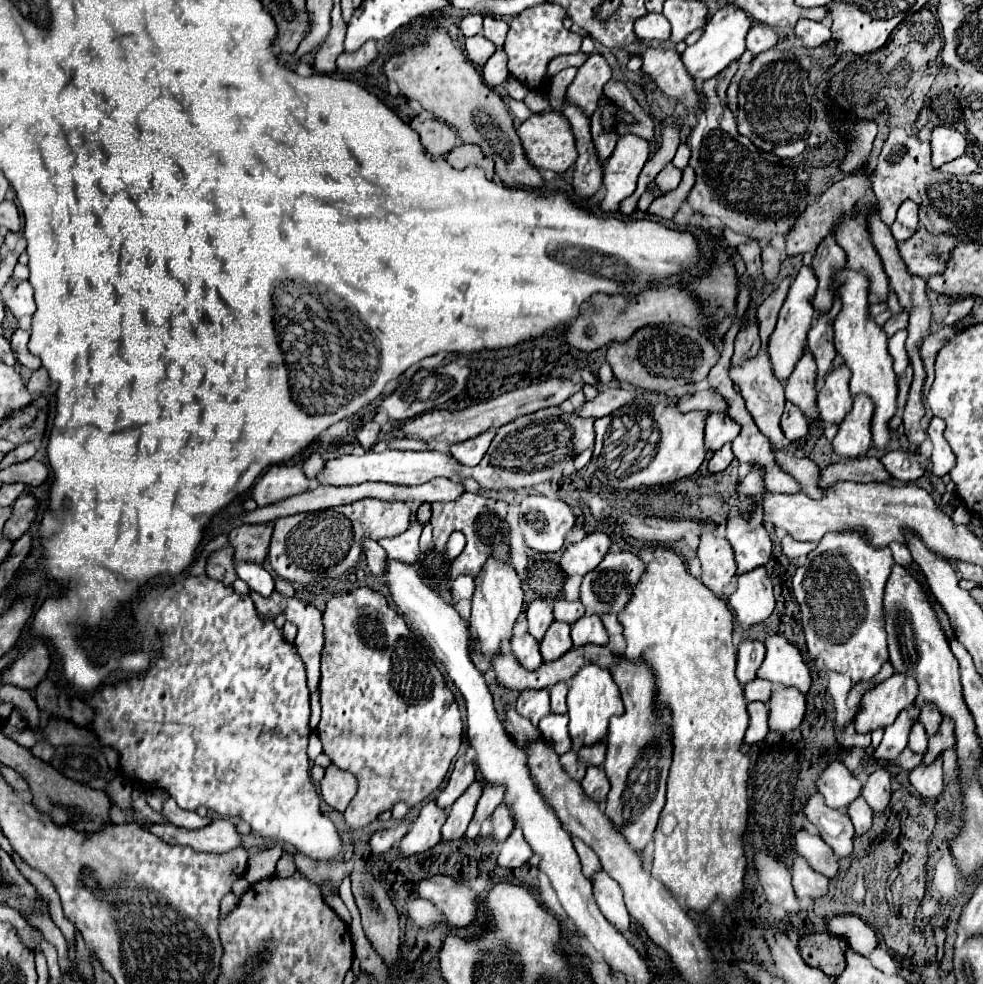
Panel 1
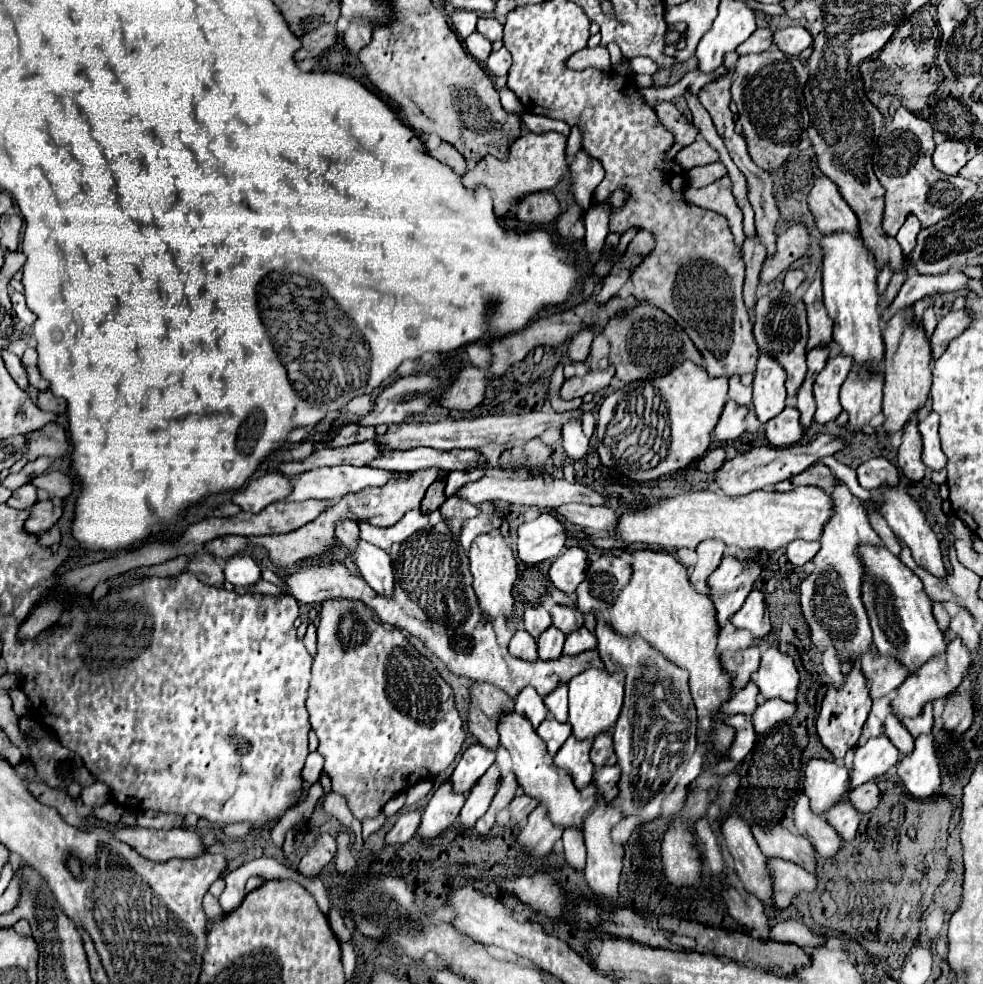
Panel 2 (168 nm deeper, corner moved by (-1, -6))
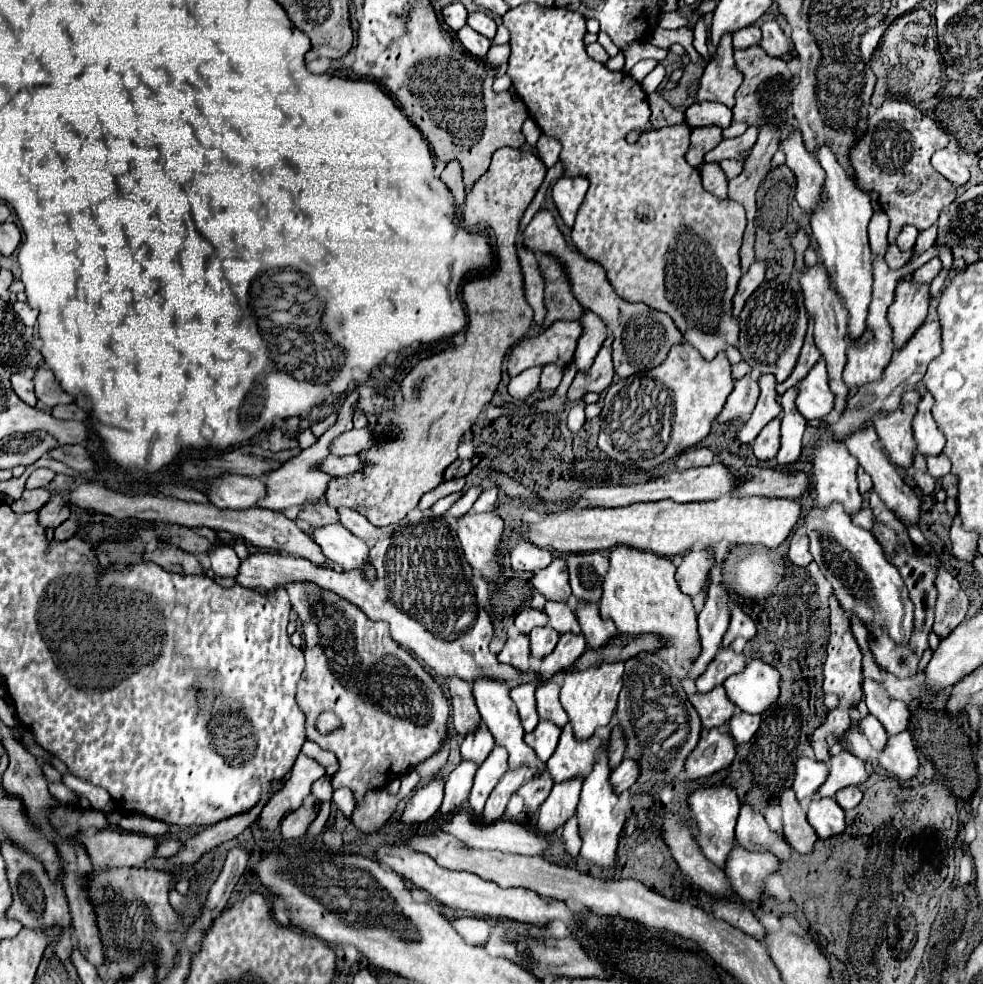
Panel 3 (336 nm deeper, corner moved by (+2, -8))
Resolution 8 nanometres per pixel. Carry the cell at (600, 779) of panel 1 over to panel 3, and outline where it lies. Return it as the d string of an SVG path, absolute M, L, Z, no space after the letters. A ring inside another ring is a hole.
M623 759L611 773L611 785L617 795L627 791L637 779L639 779L639 767L637 763L633 763L633 759Z

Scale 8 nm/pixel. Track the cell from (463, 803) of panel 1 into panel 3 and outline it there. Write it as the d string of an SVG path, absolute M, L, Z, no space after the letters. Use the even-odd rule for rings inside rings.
M495 747L489 757L485 759L485 763L479 765L477 773L475 773L475 781L471 787L471 795L469 795L469 805L473 809L475 815L483 813L485 801L491 795L493 787L497 785L497 781L505 775L507 771L507 755L505 755L505 747Z

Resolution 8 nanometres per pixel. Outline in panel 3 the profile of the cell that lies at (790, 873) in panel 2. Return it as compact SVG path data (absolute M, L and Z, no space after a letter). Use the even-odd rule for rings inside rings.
M733 845L729 863L723 871L733 883L733 893L743 901L757 901L761 895L761 883L779 869L779 859L771 853L745 851L741 845Z

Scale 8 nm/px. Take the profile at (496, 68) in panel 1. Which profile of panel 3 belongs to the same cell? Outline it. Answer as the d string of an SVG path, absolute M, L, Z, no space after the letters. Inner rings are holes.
M491 45L487 55L485 55L485 61L491 63L493 67L507 63L507 59L509 59L509 45Z

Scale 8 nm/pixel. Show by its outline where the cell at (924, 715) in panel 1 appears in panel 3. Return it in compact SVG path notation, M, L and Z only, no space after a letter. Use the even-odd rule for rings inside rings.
M865 677L863 679L863 701L873 717L885 727L889 735L905 731L909 725L909 709L903 701L893 699L881 683Z

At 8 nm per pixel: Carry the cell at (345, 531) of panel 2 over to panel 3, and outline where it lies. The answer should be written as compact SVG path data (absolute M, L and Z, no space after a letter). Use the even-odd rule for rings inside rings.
M325 499L317 501L317 503L305 503L301 505L299 509L299 519L313 527L319 527L319 525L327 525L327 523L337 523L337 511L333 507L329 507L329 503Z

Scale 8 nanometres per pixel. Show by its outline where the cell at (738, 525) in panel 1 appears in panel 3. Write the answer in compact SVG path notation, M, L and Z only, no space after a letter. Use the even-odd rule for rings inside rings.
M709 585L707 599L697 617L697 623L701 653L683 679L697 679L721 647L721 639L729 627L729 595L721 585Z

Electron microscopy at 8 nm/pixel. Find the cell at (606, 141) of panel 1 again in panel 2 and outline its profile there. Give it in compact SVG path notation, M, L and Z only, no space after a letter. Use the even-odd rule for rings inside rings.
M578 151L574 163L570 165L570 171L572 171L570 191L574 199L578 201L578 205L582 209L588 209L594 189L604 179L604 167L600 165L600 161L594 161L592 157L588 157L588 153Z

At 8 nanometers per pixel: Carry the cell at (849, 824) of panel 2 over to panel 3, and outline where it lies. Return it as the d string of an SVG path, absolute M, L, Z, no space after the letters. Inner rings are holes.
M813 799L807 809L807 819L819 839L829 839L845 829L845 811L835 799Z

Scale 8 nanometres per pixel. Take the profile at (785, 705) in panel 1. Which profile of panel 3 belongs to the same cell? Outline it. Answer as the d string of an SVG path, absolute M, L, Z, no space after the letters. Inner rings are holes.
M735 711L735 715L727 723L727 733L733 737L735 743L747 743L759 729L759 723L761 723L759 715Z

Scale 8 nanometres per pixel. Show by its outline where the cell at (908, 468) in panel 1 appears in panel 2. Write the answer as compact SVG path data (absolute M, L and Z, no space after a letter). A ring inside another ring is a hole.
M876 457L866 461L856 469L858 473L858 483L864 489L878 489L884 485L898 485L900 483L900 473L896 473L896 465L892 465L884 457Z

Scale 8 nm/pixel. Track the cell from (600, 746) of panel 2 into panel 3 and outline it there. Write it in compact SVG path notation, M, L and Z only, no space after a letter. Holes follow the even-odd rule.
M615 727L609 737L609 765L611 765L611 769L615 769L621 763L623 753L625 753L625 735L623 735L621 727Z

